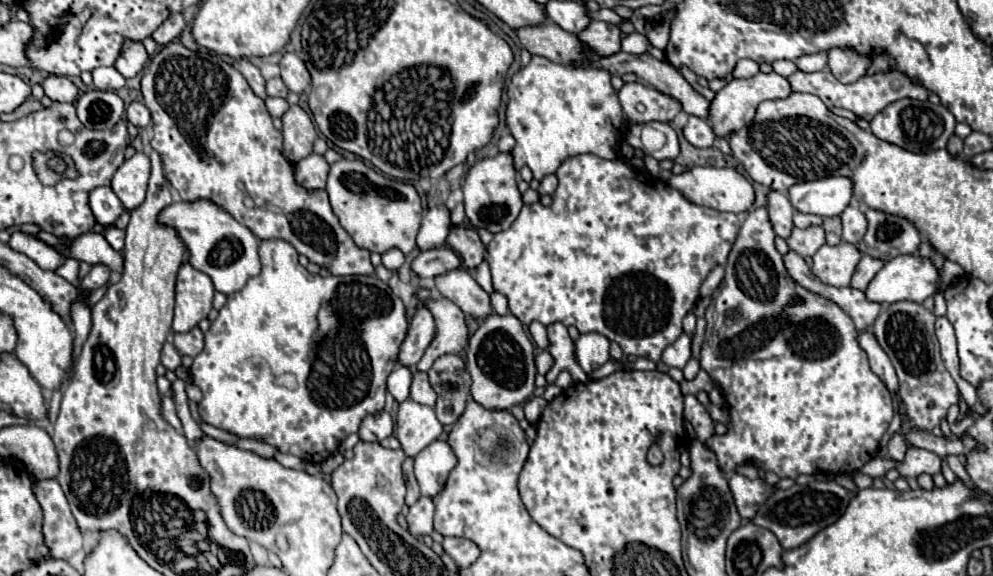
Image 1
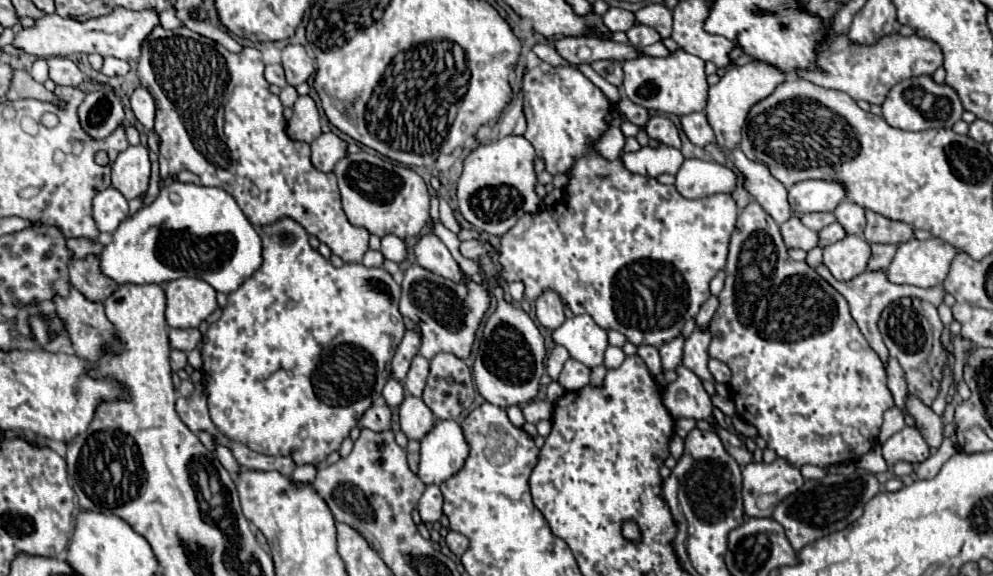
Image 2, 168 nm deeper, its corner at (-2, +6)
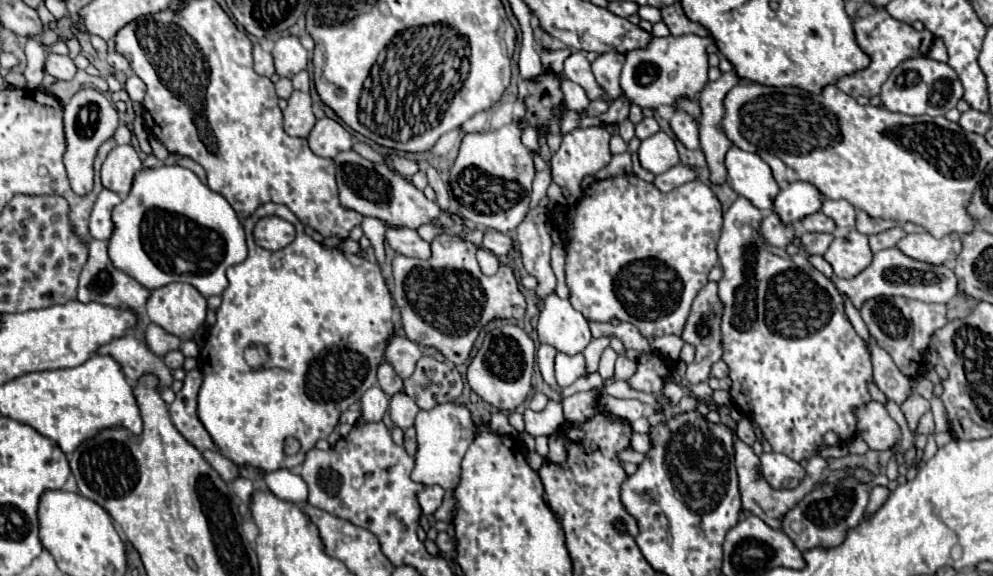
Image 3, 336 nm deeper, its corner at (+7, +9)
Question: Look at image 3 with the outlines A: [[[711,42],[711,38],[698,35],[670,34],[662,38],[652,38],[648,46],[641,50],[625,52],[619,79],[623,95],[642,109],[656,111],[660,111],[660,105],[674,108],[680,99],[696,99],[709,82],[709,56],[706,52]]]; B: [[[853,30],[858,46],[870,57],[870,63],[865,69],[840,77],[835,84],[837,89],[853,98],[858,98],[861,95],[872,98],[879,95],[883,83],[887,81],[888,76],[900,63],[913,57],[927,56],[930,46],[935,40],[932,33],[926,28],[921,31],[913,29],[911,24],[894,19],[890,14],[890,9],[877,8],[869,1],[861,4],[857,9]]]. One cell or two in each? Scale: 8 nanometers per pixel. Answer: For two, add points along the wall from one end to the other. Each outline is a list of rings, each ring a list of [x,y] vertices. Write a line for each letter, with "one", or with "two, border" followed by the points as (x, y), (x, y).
A: one
B: one

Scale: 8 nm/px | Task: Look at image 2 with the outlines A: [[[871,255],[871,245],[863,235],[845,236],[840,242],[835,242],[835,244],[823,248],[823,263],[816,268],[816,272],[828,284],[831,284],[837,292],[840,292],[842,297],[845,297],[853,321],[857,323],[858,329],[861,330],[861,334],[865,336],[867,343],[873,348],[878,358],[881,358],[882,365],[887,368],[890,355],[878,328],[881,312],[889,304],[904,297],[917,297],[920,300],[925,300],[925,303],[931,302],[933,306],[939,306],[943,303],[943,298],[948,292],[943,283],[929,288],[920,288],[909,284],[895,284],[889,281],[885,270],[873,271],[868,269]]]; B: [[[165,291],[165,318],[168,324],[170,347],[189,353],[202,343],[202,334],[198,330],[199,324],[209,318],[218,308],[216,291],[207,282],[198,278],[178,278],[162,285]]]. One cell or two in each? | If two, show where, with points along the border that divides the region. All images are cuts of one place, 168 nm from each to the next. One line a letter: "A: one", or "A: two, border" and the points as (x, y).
A: two, border (822, 264), (840, 281), (847, 281), (867, 268)
B: two, border (169, 328), (183, 328), (197, 328)

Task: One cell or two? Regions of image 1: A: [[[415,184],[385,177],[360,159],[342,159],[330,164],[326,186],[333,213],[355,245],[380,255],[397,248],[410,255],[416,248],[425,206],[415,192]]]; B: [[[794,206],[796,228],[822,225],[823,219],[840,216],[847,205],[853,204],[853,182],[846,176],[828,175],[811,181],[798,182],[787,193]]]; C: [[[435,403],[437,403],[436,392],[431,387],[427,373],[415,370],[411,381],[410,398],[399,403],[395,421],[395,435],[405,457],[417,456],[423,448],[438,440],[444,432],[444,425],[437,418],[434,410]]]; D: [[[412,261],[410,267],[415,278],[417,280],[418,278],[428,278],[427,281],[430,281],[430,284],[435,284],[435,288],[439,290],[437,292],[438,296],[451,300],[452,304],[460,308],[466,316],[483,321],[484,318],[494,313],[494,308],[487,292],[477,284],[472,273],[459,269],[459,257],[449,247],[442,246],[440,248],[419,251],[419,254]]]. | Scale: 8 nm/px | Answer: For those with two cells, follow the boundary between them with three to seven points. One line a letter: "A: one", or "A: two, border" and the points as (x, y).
A: one
B: two, border (795, 210), (815, 213), (822, 219)
C: two, border (410, 398), (425, 405), (430, 405), (433, 408)
D: two, border (458, 269), (446, 271), (430, 281)

